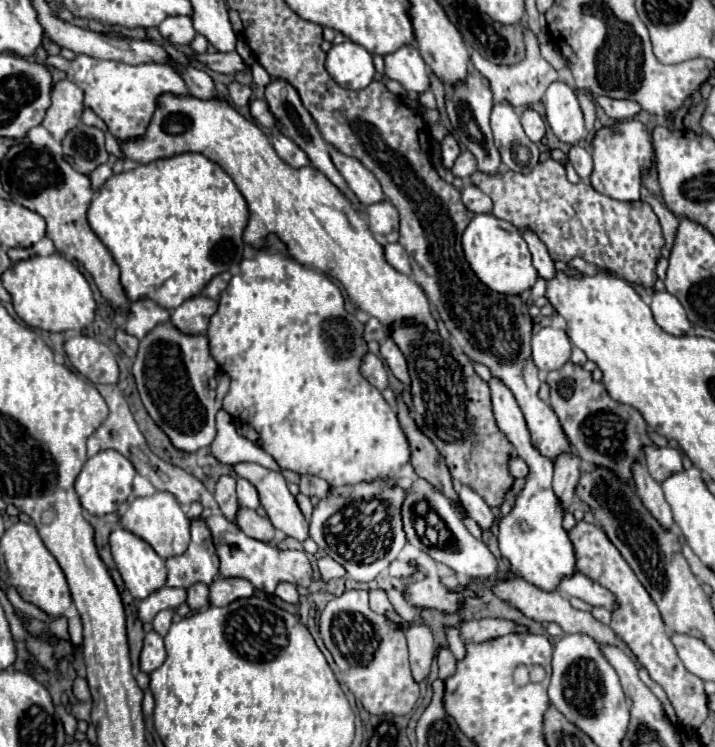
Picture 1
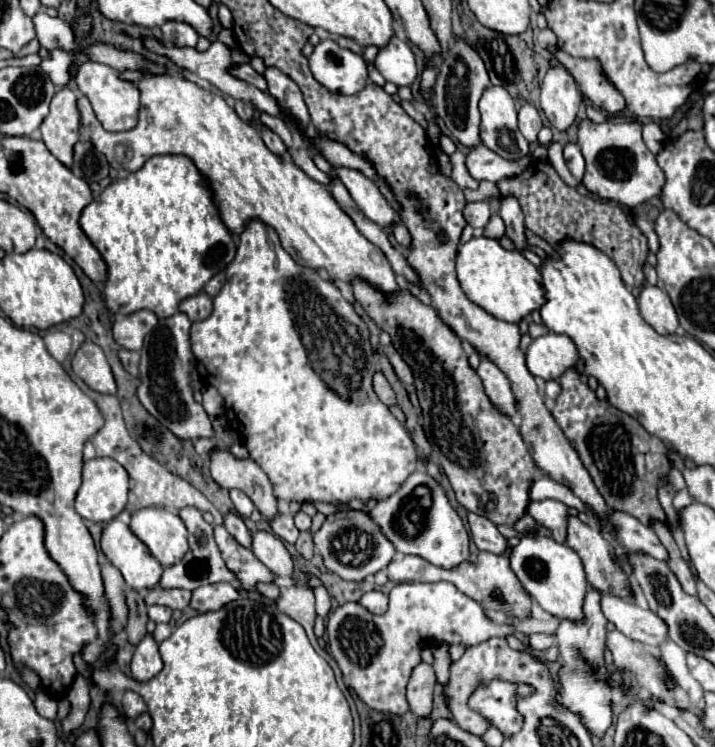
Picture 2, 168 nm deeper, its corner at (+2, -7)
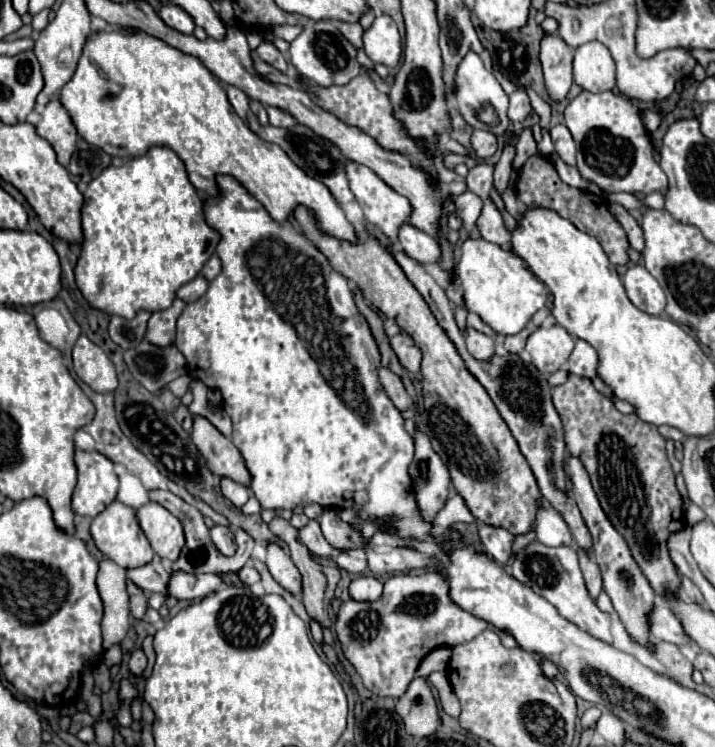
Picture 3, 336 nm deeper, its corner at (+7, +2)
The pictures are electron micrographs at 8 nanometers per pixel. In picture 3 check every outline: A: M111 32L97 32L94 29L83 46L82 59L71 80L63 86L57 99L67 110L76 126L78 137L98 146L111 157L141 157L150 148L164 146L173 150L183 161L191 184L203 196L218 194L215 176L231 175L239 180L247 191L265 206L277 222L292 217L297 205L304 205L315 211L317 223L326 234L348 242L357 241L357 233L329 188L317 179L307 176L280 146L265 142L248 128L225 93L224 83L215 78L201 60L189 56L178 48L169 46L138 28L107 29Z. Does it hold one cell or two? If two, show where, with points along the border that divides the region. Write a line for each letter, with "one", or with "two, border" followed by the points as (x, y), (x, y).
A: one

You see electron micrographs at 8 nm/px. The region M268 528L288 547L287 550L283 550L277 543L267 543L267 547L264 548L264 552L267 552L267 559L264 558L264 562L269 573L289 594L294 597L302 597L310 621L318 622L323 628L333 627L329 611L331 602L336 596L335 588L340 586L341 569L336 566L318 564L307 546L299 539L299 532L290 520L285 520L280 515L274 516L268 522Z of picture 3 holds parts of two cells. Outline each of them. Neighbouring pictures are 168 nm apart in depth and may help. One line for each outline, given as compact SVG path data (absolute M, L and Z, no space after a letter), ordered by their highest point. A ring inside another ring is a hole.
M280 515L274 516L274 518L268 522L268 528L277 538L286 544L288 547L287 552L291 560L293 560L293 563L295 563L295 566L297 566L297 569L299 569L301 573L303 588L302 601L310 621L318 622L323 628L333 627L333 620L330 617L329 611L331 602L336 596L335 588L340 586L341 569L336 566L332 567L318 564L318 562L314 560L314 556L309 552L307 546L299 539L299 532L291 524L290 520L285 520L285 518L282 518Z
M267 543L264 552L267 552L264 562L277 583L292 596L302 597L302 576L287 550L280 548L277 543Z

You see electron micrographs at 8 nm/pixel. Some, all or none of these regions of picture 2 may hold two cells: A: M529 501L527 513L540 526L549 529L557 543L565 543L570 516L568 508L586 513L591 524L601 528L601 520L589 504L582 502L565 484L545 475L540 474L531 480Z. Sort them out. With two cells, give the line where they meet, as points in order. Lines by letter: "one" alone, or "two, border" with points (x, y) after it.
A: two, border (531, 502), (545, 498), (556, 498), (569, 507)

